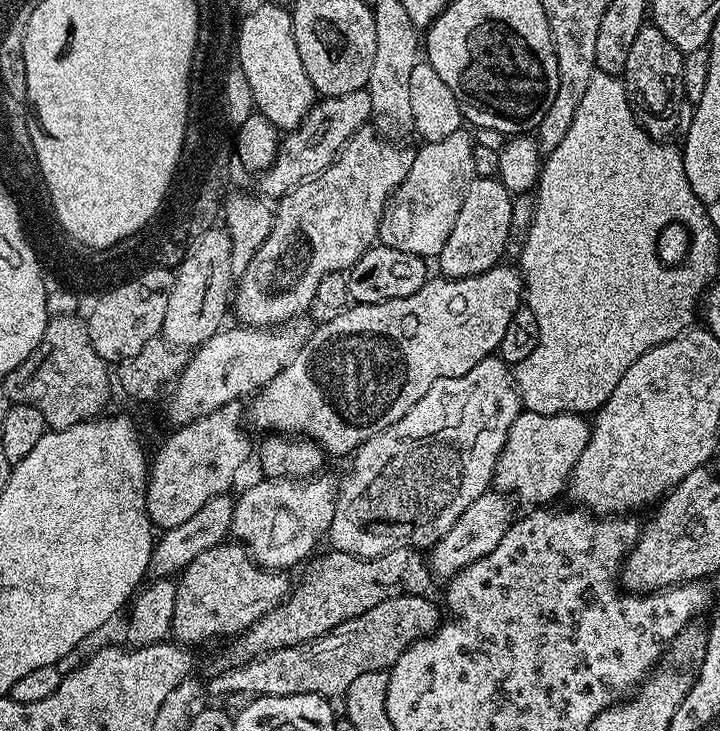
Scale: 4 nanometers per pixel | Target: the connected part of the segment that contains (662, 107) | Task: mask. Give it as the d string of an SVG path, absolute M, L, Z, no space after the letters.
M648 22L638 30L634 46L630 46L630 55L626 57L626 66L622 73L624 89L628 101L632 104L632 113L648 135L655 140L671 137L675 130L678 108L686 100L683 84L684 55L658 30L656 25Z

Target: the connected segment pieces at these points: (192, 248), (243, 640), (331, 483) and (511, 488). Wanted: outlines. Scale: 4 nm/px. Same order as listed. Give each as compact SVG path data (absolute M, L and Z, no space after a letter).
M223 227L197 231L188 241L185 254L172 272L172 289L166 302L160 336L177 350L195 350L215 332L225 327L224 315L230 312L234 277L230 266L230 238Z
M395 548L381 556L363 560L345 552L328 550L304 572L300 585L293 587L284 601L274 610L250 625L231 641L225 652L220 652L209 662L209 673L226 672L238 668L267 652L282 650L286 646L298 646L332 632L342 622L374 610L378 602L395 596L419 596L427 593L434 584L427 559L415 548Z
M313 474L298 480L270 480L267 478L260 478L257 479L257 484L250 485L249 488L241 494L240 500L238 496L232 510L230 532L237 541L245 544L245 547L248 549L249 557L253 560L253 563L267 569L268 571L287 571L289 570L288 568L302 561L313 550L318 540L322 540L323 537L327 535L327 530L334 516L334 506L336 505L336 498L338 495L338 480L337 477L334 478L332 476L324 475L325 474Z
M521 410L518 418L514 418L514 426L510 426L510 434L506 434L506 446L502 446L502 454L492 475L491 487L501 494L511 494L517 501L525 500L528 506L544 506L555 501L552 499L563 488L565 491L569 487L572 472L576 469L578 458L582 458L582 452L586 450L591 433L589 421L574 412L538 414Z

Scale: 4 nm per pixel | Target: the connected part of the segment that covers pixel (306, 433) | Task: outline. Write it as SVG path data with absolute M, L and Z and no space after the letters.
M501 262L496 267L486 270L482 274L474 274L470 278L458 278L457 280L429 278L422 287L414 290L414 294L410 294L406 298L394 298L377 304L353 303L344 311L329 315L325 319L328 320L325 324L320 324L317 328L315 325L309 331L307 342L296 351L292 361L278 374L274 374L274 378L270 378L268 384L251 397L252 405L246 408L247 423L249 420L254 427L261 428L261 433L264 434L295 434L297 437L307 438L319 444L329 457L344 455L347 457L349 454L355 453L356 449L367 440L374 438L374 434L386 430L386 426L394 426L394 422L398 422L398 418L402 418L402 414L406 414L406 410L410 410L410 406L414 406L414 402L418 402L418 398L422 398L422 394L426 394L426 390L430 390L430 386L434 386L434 382L438 382L441 378L464 376L470 370L474 370L474 366L478 366L478 362L493 355L499 349L502 334L506 334L506 326L510 326L510 318L514 318L516 311L521 308L525 292L524 277L521 276L519 267L512 265L511 268L508 262Z

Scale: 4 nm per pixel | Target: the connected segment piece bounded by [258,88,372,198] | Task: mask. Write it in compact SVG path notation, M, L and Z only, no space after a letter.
M367 88L350 90L350 94L338 94L317 99L306 118L281 139L280 149L270 167L259 173L259 195L279 198L293 192L299 184L305 184L322 174L335 162L337 154L350 142L350 138L371 121L372 107Z

